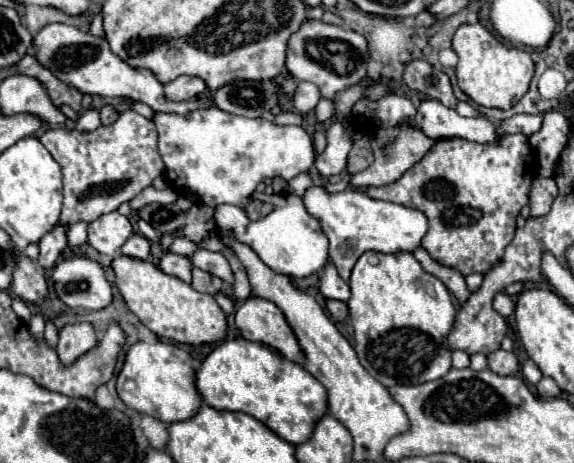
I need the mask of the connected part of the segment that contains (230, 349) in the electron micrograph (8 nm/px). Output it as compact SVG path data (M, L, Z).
M243 337L223 341L207 355L197 371L197 389L213 409L253 415L293 445L307 443L317 421L327 413L327 389L313 375L307 375L305 367L285 359L263 343Z

